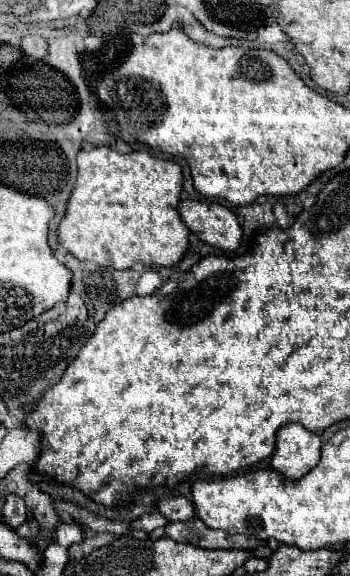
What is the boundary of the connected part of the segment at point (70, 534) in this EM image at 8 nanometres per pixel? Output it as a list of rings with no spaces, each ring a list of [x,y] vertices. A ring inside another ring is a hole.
[[[60,522],[56,530],[56,544],[80,544],[84,542],[84,528],[78,522]]]

